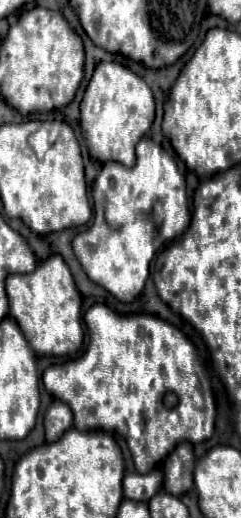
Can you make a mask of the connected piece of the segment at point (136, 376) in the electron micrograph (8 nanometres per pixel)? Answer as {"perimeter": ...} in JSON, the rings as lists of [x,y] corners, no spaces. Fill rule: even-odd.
{"perimeter":[[[95,304],[85,314],[85,324],[89,330],[89,346],[85,354],[67,364],[53,364],[43,372],[45,390],[67,402],[74,416],[74,427],[77,430],[99,430],[99,414],[103,414],[103,400],[109,400],[107,394],[115,394],[115,414],[123,414],[123,424],[119,434],[122,435],[132,454],[137,472],[151,472],[155,464],[160,464],[167,454],[175,450],[179,442],[203,442],[211,438],[215,428],[216,404],[211,389],[210,379],[199,362],[193,344],[187,336],[173,324],[153,316],[153,314],[117,314],[103,304]],[[167,392],[179,396],[178,406],[165,408],[163,396]]]}

